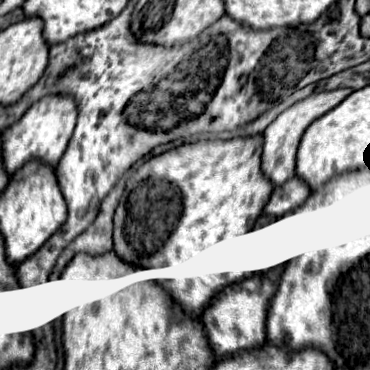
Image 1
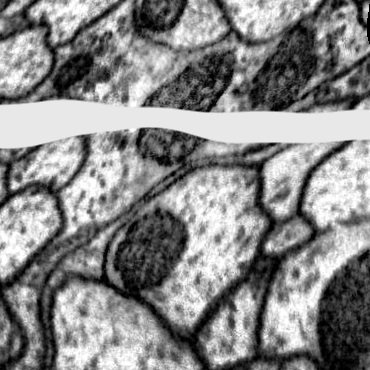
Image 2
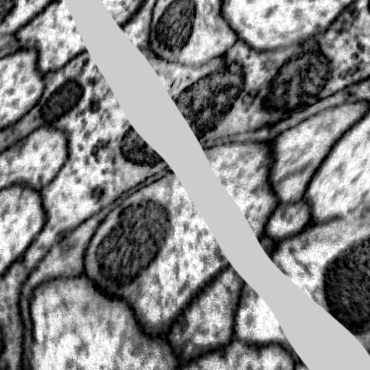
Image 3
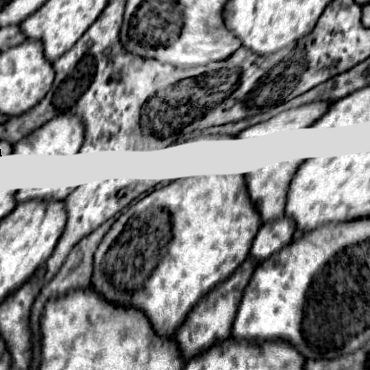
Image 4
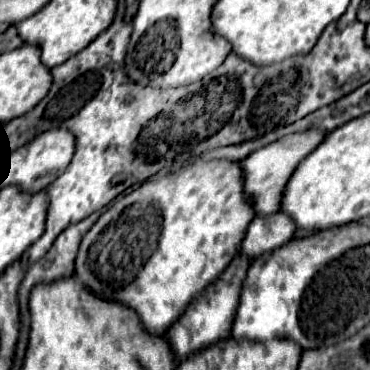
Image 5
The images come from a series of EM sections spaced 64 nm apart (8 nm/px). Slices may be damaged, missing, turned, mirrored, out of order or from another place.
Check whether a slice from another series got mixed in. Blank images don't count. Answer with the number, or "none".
none

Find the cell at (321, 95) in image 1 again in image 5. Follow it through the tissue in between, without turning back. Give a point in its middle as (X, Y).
(267, 172)

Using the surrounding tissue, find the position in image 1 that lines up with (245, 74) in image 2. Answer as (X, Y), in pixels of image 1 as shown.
(243, 67)

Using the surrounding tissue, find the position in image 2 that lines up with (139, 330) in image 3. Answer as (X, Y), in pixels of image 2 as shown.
(158, 337)

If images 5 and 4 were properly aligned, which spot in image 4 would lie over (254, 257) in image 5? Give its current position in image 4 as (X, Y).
(254, 265)

